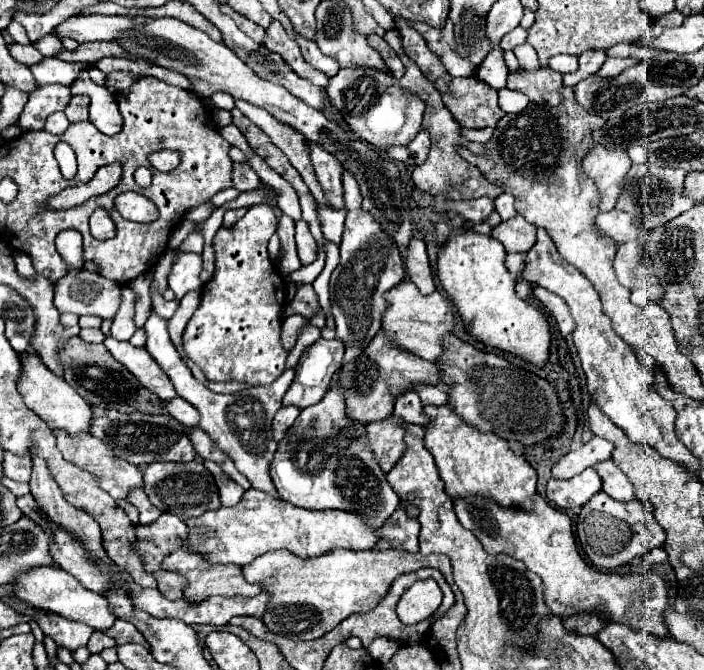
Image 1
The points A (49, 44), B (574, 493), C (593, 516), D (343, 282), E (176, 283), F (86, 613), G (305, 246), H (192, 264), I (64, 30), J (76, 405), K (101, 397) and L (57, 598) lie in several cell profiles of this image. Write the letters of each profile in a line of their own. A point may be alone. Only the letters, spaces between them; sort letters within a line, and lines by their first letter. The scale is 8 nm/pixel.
A
B
C
D
E H
F L
G
I
J
K

